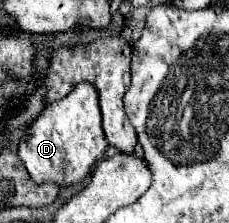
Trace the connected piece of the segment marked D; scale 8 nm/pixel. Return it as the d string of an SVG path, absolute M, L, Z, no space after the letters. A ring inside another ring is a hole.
M78 84L62 100L44 106L42 114L22 138L18 154L36 184L54 182L58 186L72 186L90 174L90 166L94 166L96 158L106 150L108 140L102 130L98 92L92 84Z

